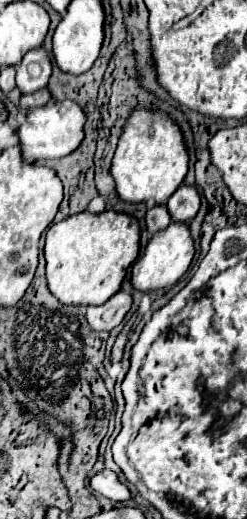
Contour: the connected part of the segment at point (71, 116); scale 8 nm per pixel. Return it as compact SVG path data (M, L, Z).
M64 100L64 102L50 102L42 108L34 108L28 112L26 122L18 128L20 148L24 162L36 162L36 160L50 160L50 158L62 158L78 148L78 144L84 138L84 112L76 102Z

